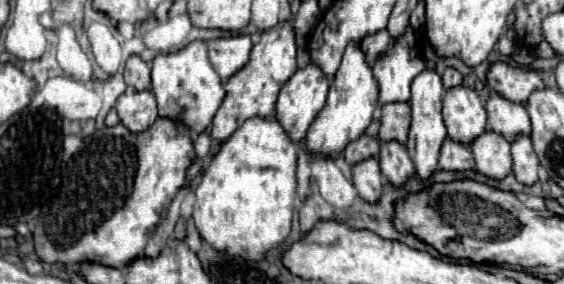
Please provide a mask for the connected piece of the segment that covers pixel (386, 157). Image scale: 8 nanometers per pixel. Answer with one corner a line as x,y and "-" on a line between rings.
398,141
382,143
380,149
380,171
390,181
392,187
402,187
414,175
414,163
408,157
408,151

